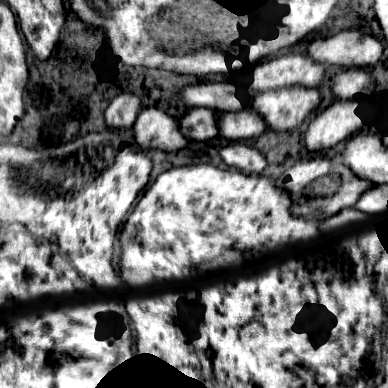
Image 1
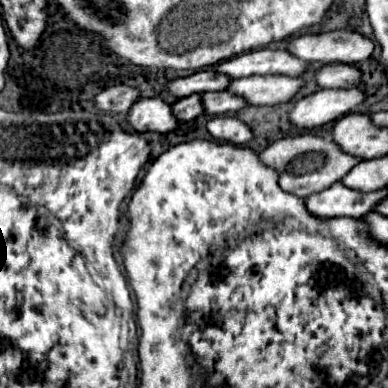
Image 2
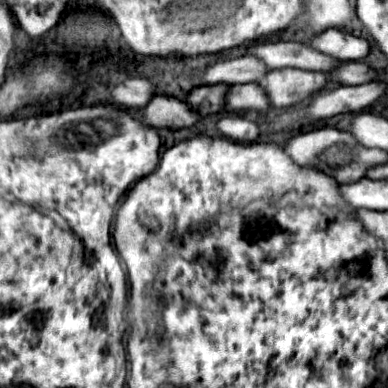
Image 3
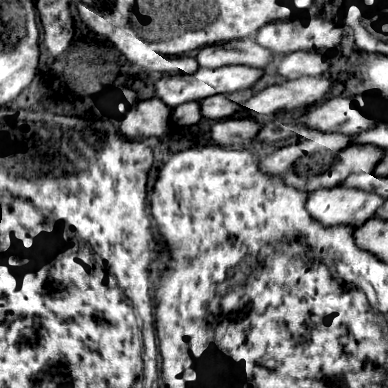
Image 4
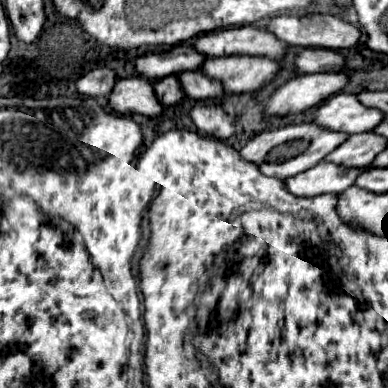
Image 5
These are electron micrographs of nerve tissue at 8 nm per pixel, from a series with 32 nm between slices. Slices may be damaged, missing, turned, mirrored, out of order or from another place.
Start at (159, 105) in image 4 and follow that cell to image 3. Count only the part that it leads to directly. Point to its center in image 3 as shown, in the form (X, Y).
(166, 112)

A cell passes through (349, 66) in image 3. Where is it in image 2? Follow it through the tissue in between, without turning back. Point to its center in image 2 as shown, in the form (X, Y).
(332, 76)

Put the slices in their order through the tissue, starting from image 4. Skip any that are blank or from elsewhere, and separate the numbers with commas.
4, 5, 2, 1, 3

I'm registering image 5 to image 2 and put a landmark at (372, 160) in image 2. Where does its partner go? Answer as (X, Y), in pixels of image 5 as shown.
(364, 135)

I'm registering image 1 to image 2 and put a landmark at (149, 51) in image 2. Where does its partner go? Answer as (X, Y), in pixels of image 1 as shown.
(140, 51)

